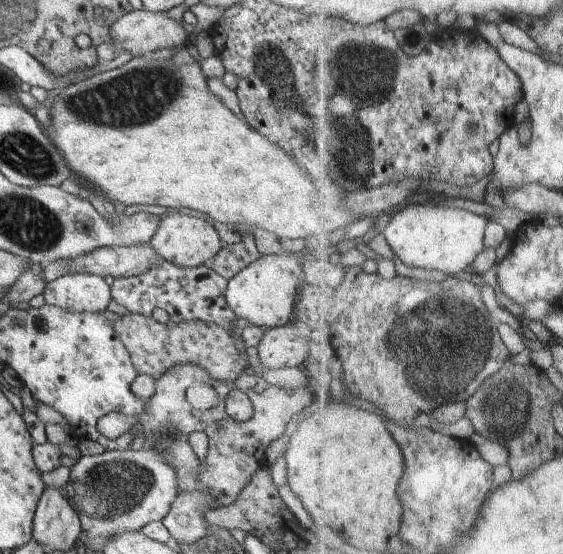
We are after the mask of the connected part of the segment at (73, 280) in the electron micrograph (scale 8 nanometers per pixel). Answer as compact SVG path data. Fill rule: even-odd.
M74 273L47 282L43 291L47 304L71 314L99 313L111 303L111 286L104 278Z

